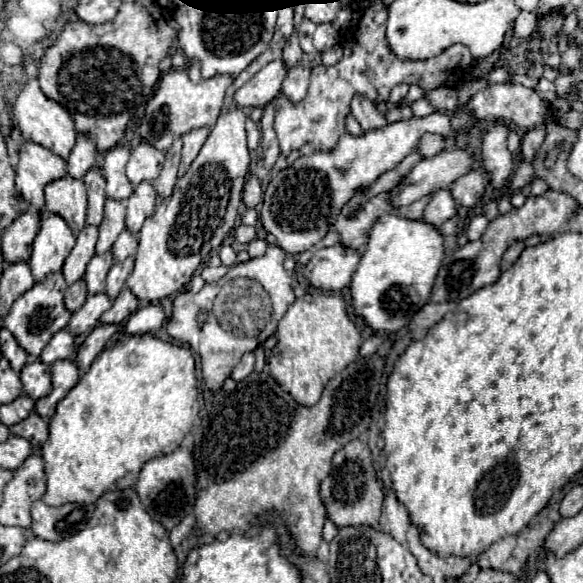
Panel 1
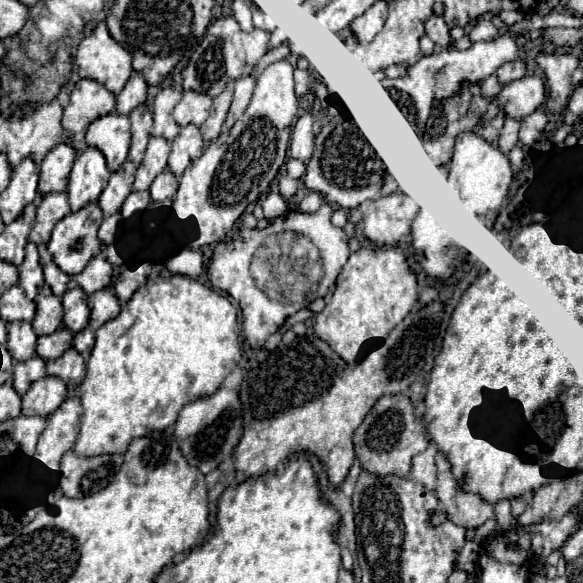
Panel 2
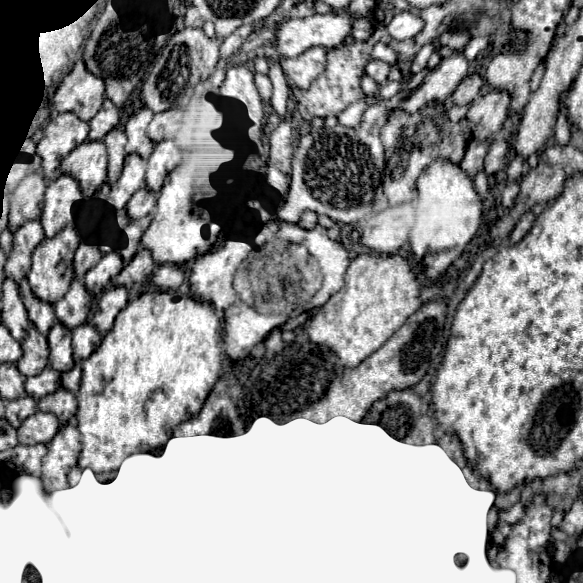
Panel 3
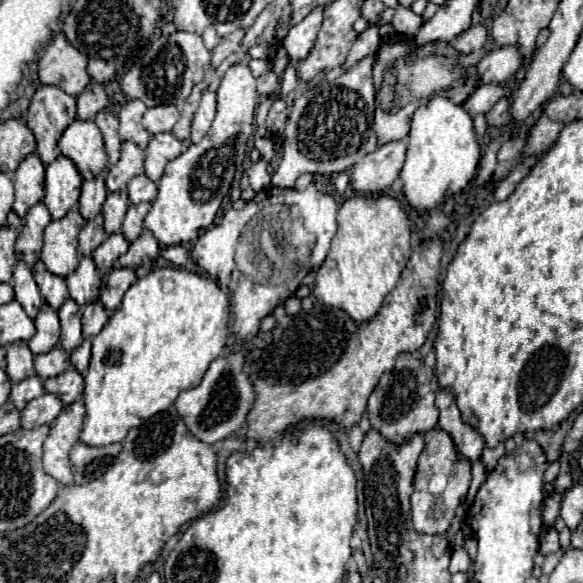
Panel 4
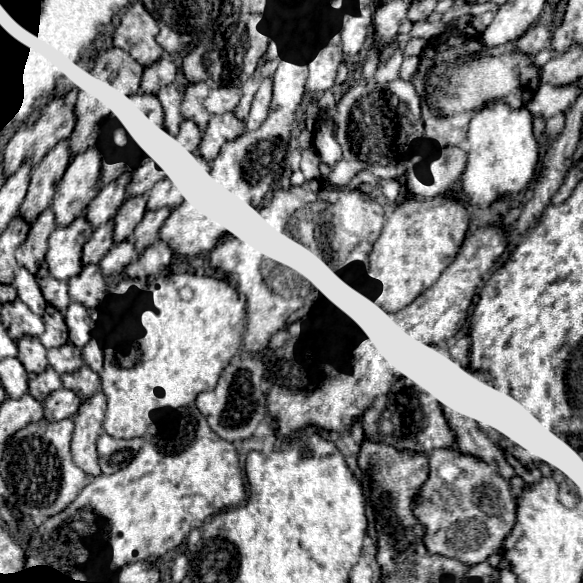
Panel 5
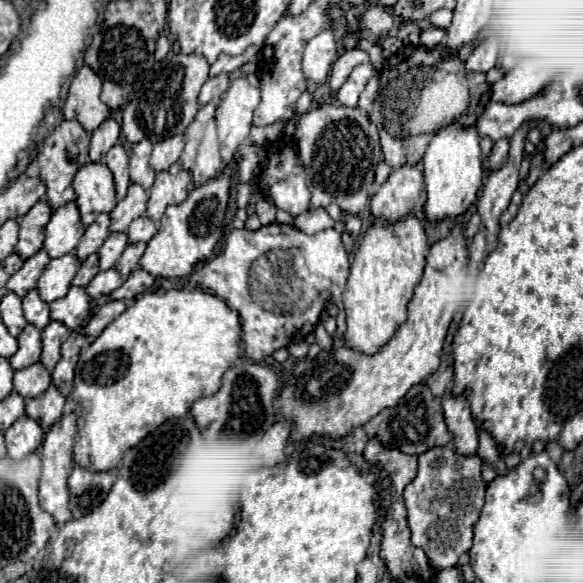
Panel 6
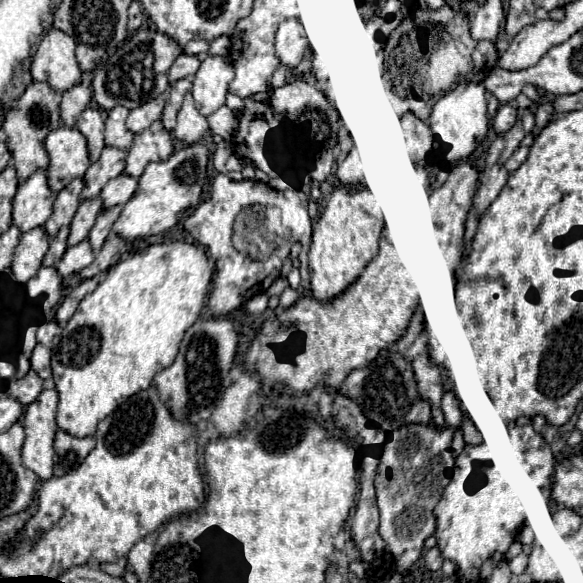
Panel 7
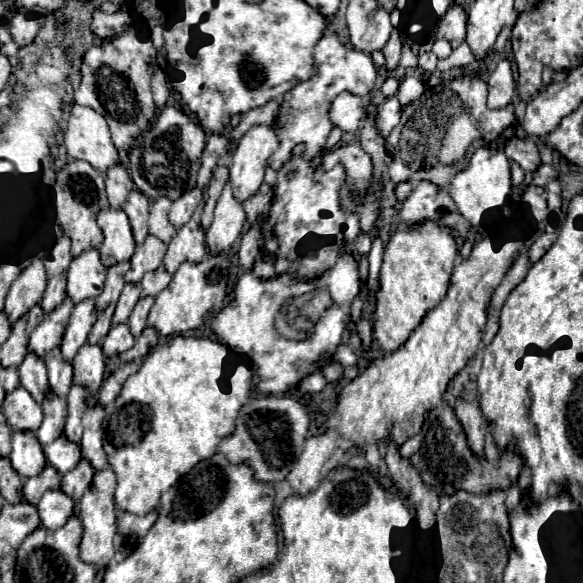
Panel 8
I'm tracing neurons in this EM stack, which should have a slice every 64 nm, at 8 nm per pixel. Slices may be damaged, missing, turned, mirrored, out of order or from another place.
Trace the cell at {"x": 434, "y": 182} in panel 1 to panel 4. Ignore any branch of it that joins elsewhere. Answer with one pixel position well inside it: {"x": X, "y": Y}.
{"x": 501, "y": 65}

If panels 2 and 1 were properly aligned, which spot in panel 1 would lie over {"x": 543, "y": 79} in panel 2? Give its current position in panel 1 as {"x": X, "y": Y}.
{"x": 479, "y": 141}

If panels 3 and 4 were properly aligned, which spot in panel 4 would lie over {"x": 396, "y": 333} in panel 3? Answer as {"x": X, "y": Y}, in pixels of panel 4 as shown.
{"x": 391, "y": 291}

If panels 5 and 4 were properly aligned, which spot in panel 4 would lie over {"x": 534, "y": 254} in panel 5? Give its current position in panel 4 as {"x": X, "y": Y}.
{"x": 481, "y": 255}

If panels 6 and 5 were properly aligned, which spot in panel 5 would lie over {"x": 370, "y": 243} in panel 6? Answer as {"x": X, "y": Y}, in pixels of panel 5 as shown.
{"x": 406, "y": 207}

